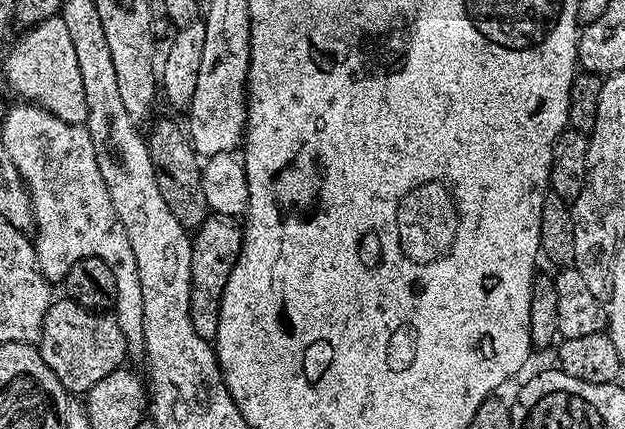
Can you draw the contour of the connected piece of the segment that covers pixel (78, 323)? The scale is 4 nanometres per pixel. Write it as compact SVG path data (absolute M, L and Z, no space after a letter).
M61 296L58 302L57 299L50 301L47 316L43 316L39 349L43 356L43 364L47 364L47 368L51 368L51 372L55 372L59 384L63 384L63 388L67 392L81 396L92 386L99 384L99 380L103 380L103 376L111 376L111 372L120 370L126 365L129 341L123 336L117 319L112 313L88 310L80 306L78 302L72 302L68 296Z

